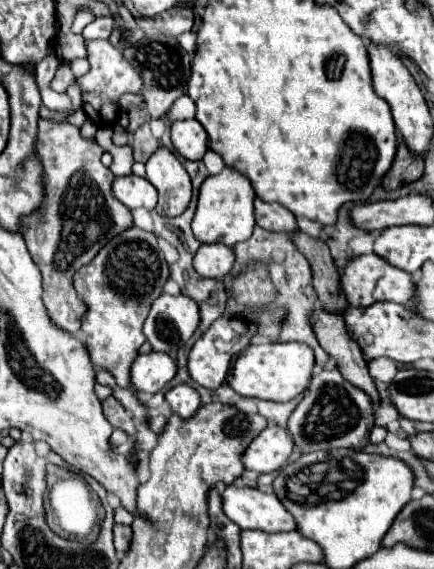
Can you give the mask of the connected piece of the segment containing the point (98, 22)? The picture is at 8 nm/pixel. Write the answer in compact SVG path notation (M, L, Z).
M102 16L94 18L82 32L84 38L110 38L114 30L114 18L112 16Z

